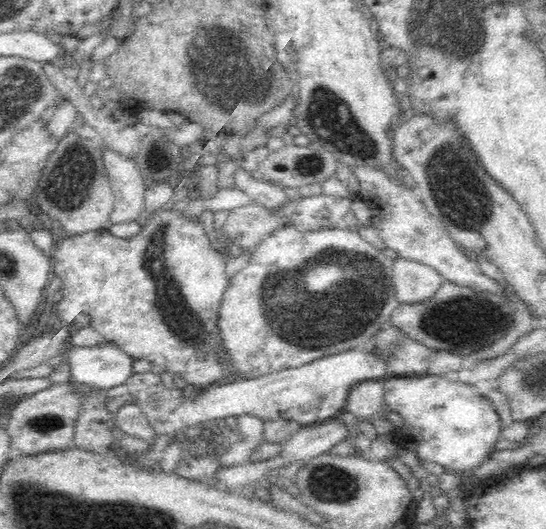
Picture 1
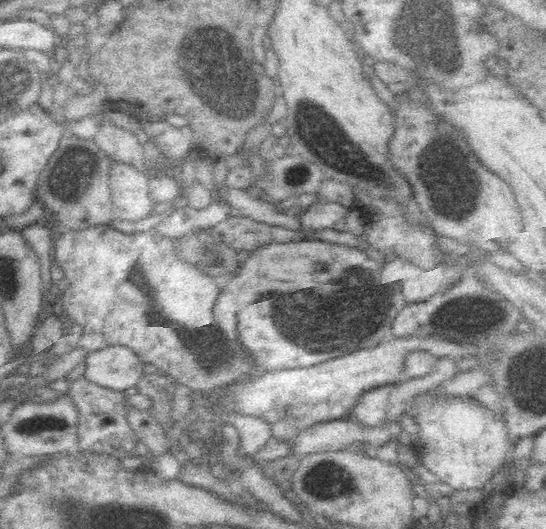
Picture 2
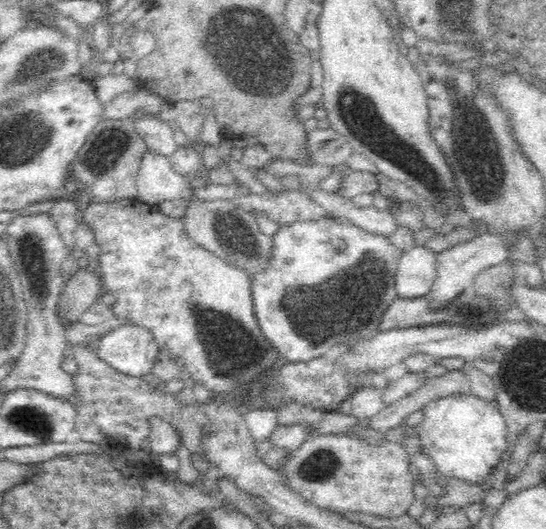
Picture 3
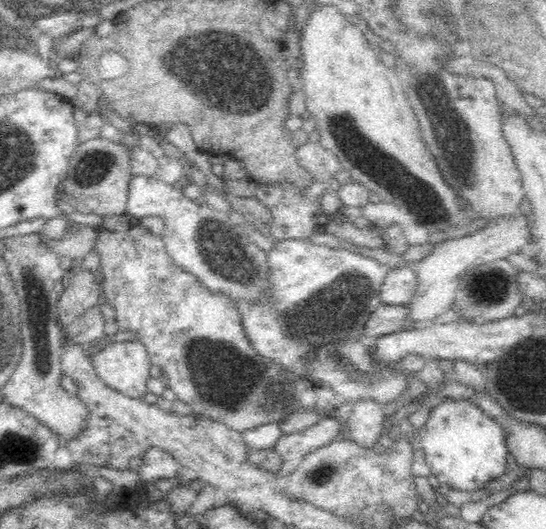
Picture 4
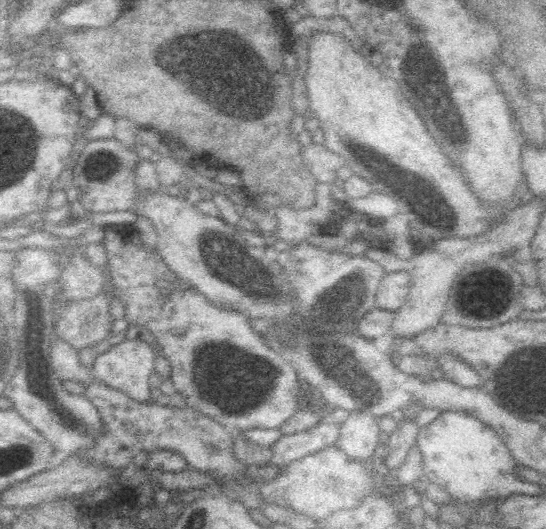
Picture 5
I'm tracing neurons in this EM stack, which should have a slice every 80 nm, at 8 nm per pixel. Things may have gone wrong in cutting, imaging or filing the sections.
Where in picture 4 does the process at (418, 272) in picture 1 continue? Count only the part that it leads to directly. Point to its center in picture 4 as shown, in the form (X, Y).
(399, 287)

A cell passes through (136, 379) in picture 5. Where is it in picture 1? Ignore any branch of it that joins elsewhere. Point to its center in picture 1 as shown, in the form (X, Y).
(107, 366)

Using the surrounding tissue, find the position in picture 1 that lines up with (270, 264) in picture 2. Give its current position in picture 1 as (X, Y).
(281, 252)

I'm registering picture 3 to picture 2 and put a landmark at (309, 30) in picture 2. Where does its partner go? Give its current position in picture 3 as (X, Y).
(350, 9)

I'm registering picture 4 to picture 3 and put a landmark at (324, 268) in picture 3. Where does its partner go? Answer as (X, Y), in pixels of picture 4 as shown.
(310, 283)

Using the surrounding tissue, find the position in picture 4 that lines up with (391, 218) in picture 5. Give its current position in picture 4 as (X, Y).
(393, 219)

